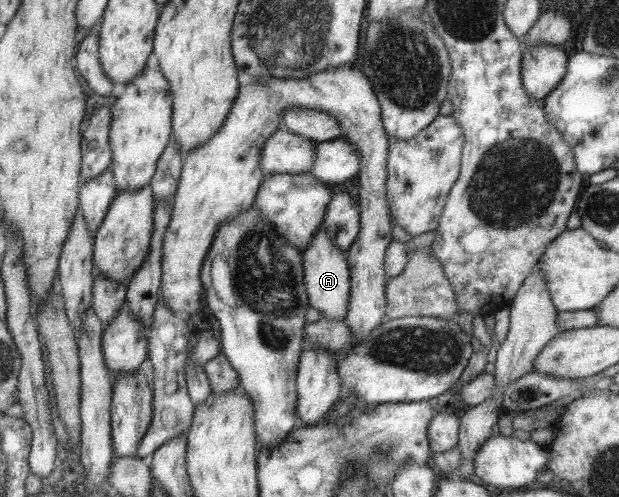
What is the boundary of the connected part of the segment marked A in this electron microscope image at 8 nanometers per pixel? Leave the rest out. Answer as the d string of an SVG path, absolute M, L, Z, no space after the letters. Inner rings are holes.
M324 226L311 238L308 248L302 251L305 285L308 293L309 306L324 312L324 318L342 321L347 313L350 298L351 268L347 252L340 250Z

